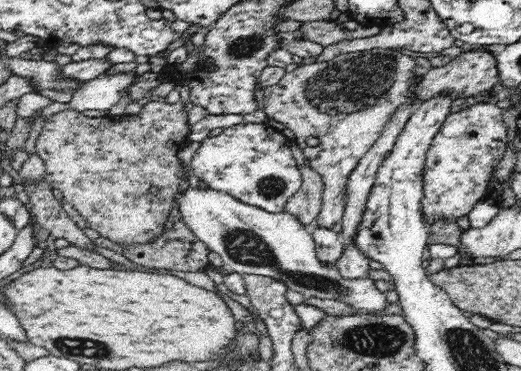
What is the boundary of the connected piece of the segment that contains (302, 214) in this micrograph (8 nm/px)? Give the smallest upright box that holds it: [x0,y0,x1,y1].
[285,161,323,228]

